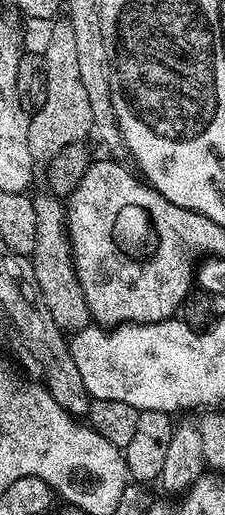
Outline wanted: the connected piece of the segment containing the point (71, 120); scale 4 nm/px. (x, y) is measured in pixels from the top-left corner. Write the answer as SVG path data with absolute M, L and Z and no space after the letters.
M66 23L50 26L47 46L41 49L45 63L45 103L30 114L29 151L37 163L48 163L65 147L78 141L86 142L92 136L93 110L81 83L81 70L77 63L77 42L73 27Z

